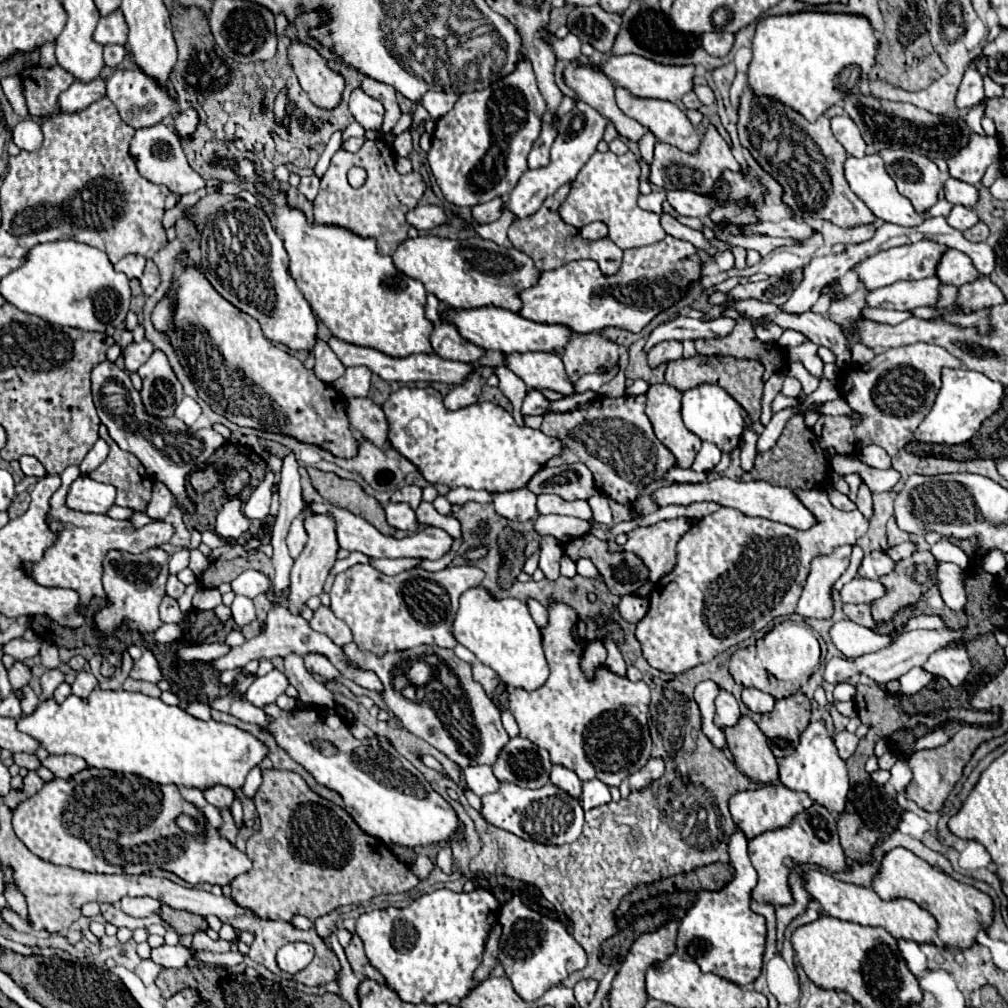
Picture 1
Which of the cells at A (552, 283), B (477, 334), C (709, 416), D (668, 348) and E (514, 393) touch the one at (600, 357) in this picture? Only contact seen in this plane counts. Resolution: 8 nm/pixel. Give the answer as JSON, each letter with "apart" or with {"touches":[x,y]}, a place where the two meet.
{"A":{"touches":[586,333]},"B":{"touches":[568,342]},"C":"apart","D":"apart","E":"apart"}

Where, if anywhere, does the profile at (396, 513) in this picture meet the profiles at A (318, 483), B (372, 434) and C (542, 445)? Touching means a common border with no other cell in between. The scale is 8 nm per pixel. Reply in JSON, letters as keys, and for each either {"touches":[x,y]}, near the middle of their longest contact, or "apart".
{"A":{"touches":[387,521]},"B":"apart","C":"apart"}

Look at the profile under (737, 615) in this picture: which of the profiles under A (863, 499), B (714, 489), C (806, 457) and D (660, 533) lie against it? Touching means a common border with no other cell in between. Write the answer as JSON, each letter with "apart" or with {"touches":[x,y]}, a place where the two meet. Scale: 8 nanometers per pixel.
{"A":{"touches":[863,515]},"B":{"touches":[779,521]},"C":{"touches":[810,489]},"D":{"touches":[675,556]}}

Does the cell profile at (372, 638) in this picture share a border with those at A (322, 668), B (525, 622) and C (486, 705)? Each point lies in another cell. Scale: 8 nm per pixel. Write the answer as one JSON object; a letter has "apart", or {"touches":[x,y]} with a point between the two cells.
{"A":"apart","B":{"touches":[457,611]},"C":{"touches":[398,652]}}

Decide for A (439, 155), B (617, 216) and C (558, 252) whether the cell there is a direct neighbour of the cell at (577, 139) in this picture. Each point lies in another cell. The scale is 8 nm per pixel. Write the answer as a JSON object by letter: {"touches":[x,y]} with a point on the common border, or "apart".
{"A":{"touches":[515,184]},"B":{"touches":[582,167]},"C":{"touches":[542,202]}}

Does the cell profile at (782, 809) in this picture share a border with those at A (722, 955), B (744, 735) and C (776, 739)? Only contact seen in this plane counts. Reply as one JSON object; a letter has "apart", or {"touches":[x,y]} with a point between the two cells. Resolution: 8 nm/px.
{"A":{"touches":[742,833]},"B":{"touches":[768,784]},"C":"apart"}

